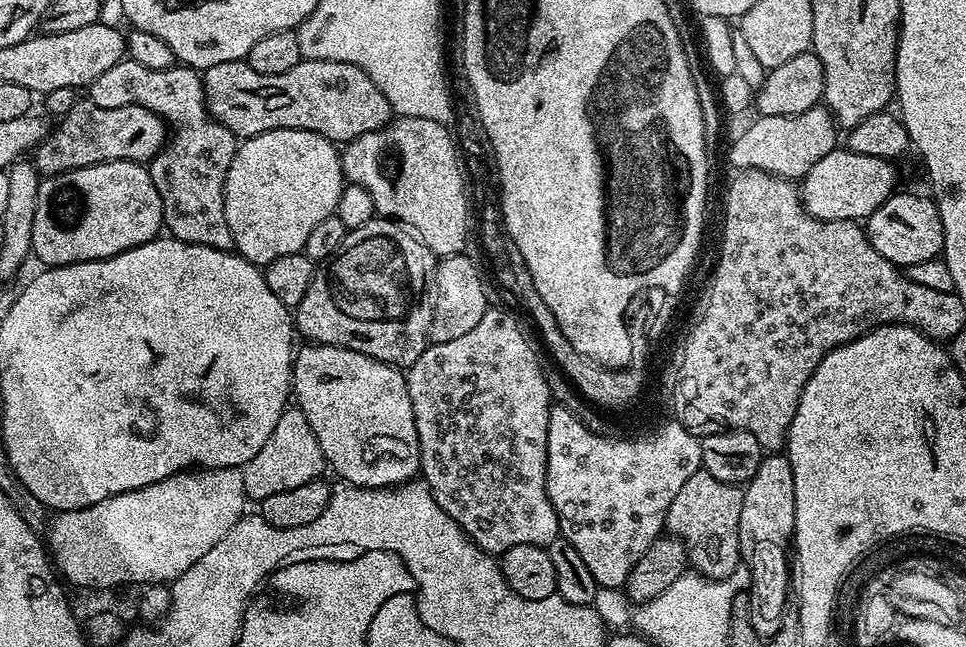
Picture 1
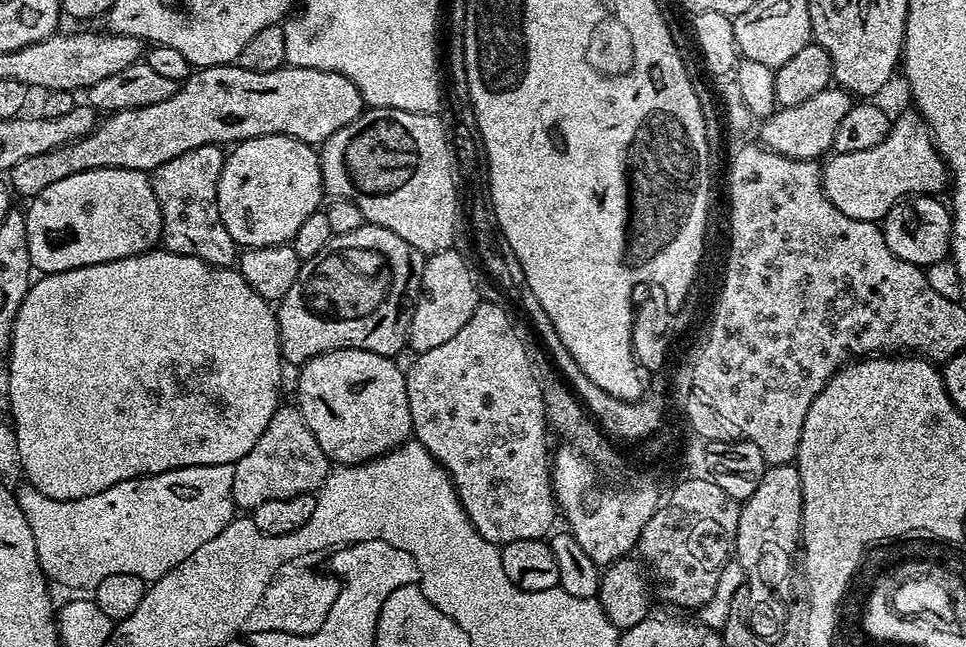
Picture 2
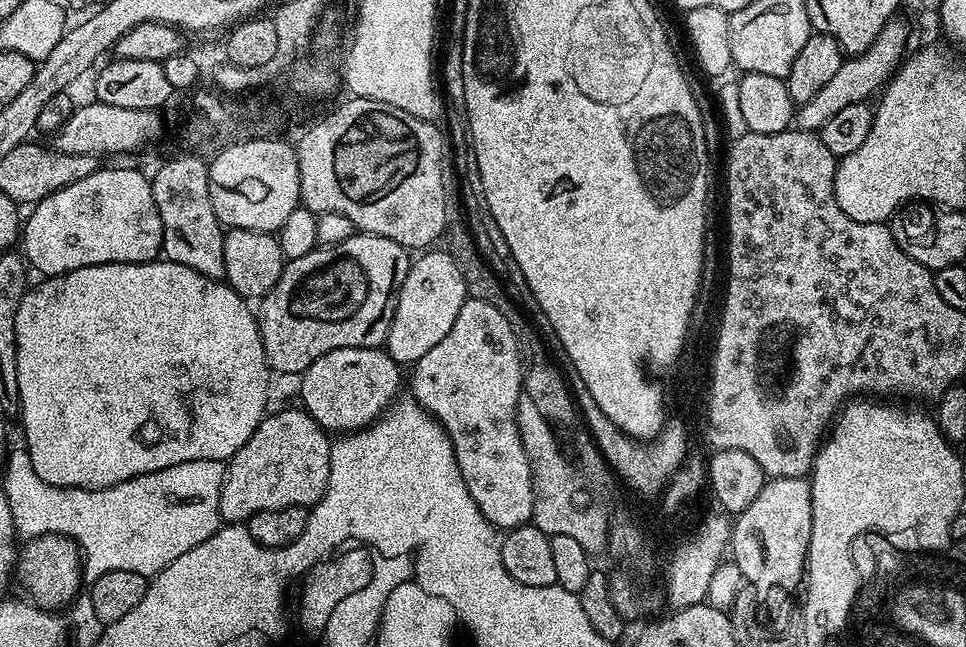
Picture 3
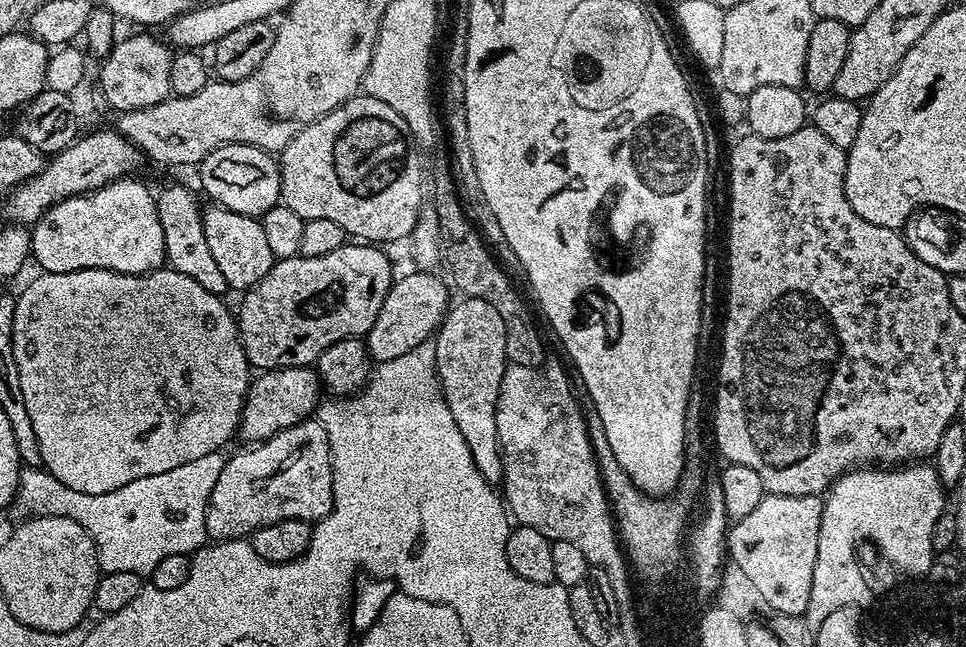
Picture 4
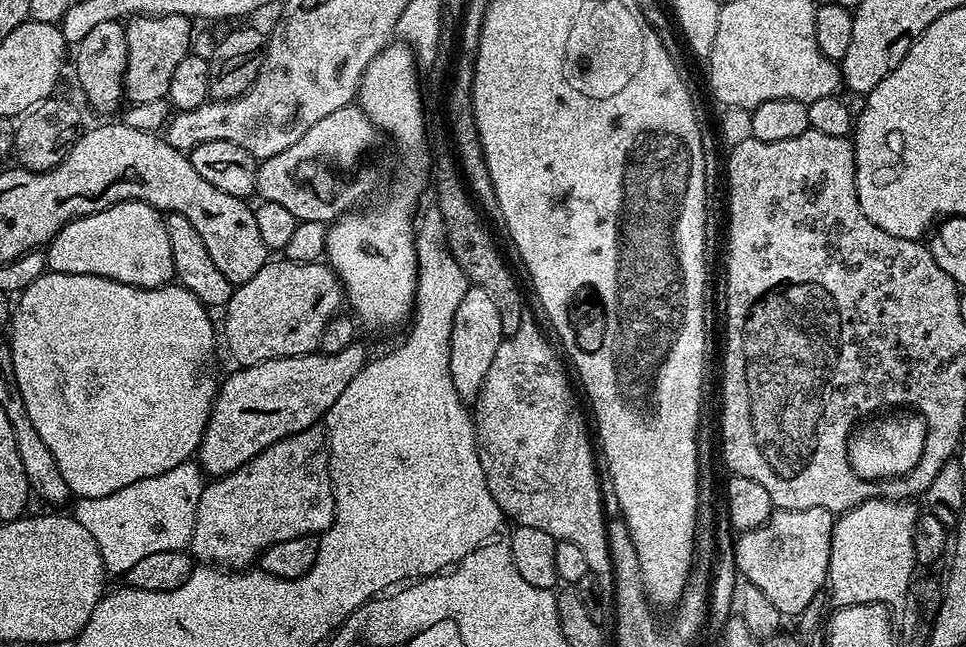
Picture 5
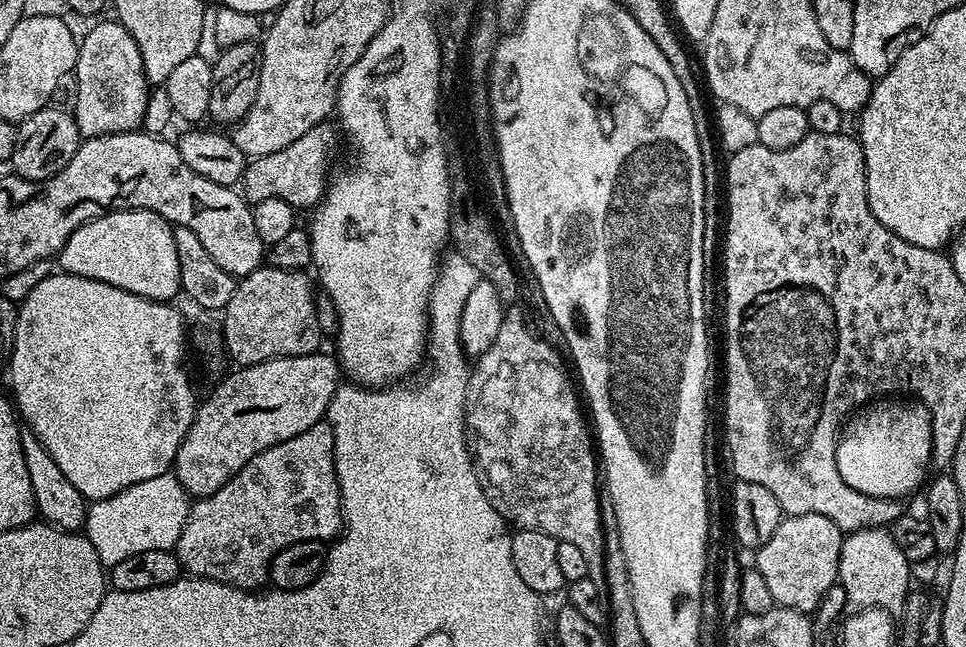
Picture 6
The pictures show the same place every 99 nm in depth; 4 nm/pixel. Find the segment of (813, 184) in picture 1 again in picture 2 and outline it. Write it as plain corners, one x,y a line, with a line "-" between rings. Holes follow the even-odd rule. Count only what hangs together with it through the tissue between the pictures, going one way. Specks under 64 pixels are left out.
915,110
892,120
892,128
870,150
837,152
822,168
824,193
842,214
859,220
883,221
884,216
906,196
940,194
950,180
948,165
936,151
928,125

